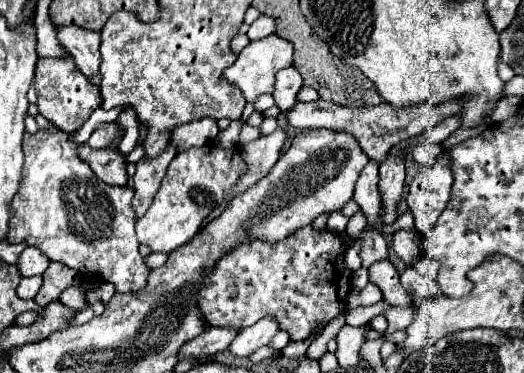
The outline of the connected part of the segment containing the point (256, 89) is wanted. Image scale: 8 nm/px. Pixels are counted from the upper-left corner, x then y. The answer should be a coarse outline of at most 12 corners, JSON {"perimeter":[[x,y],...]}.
{"perimeter":[[276,34],[250,42],[224,78],[248,102],[272,94],[294,48]]}

